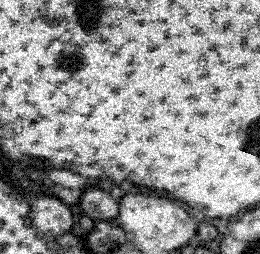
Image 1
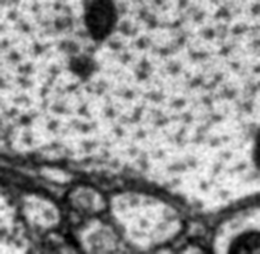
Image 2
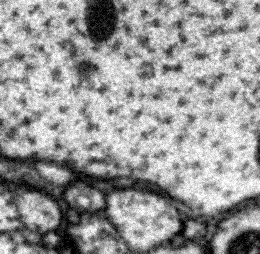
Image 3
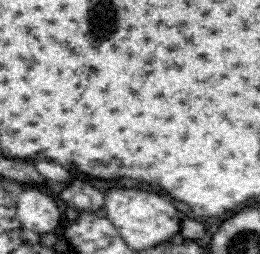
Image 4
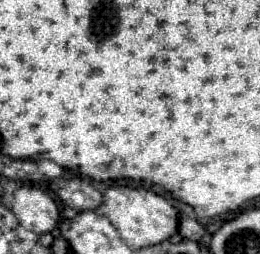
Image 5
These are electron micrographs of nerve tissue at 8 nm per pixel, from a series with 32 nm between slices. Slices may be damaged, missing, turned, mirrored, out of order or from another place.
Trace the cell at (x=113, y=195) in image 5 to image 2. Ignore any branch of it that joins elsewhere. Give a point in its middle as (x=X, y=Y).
(x=145, y=221)

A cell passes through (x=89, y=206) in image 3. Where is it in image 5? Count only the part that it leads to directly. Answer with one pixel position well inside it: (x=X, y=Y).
(x=82, y=197)

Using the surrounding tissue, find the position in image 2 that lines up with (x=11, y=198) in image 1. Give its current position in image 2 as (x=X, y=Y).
(x=1, y=195)

